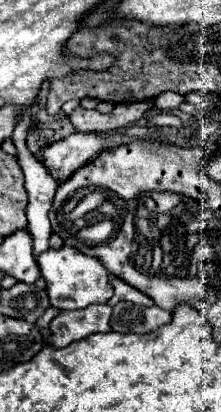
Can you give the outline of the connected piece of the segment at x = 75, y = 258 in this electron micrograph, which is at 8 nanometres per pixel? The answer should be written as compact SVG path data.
M60 248L60 250L48 250L38 256L38 264L42 270L42 276L48 284L48 296L50 304L54 308L64 310L80 310L90 304L106 304L112 298L112 286L108 284L108 272L102 266L98 258L80 254L76 248Z

